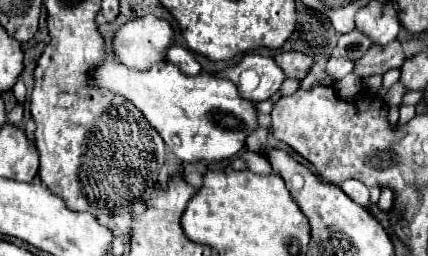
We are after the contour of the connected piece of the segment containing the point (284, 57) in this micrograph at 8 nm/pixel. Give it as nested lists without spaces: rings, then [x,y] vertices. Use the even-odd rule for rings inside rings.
[[[282,52],[276,54],[274,58],[278,60],[278,64],[282,64],[282,72],[286,72],[288,78],[296,78],[296,80],[302,80],[314,62],[312,56],[302,52]]]

